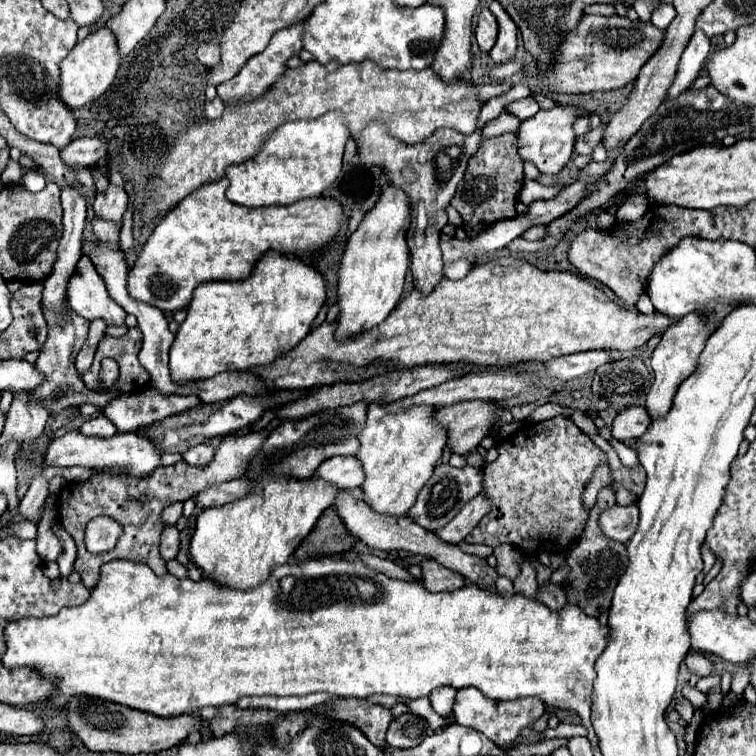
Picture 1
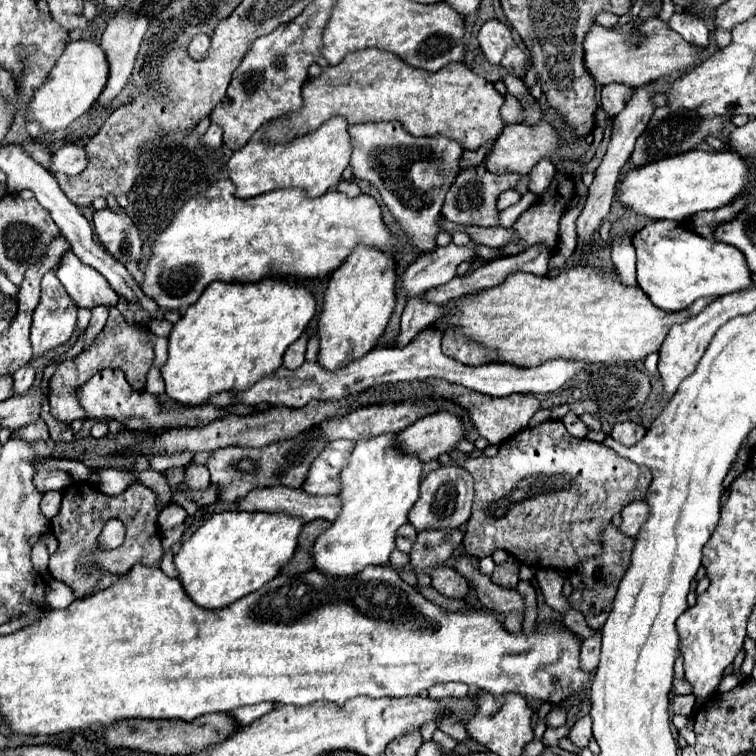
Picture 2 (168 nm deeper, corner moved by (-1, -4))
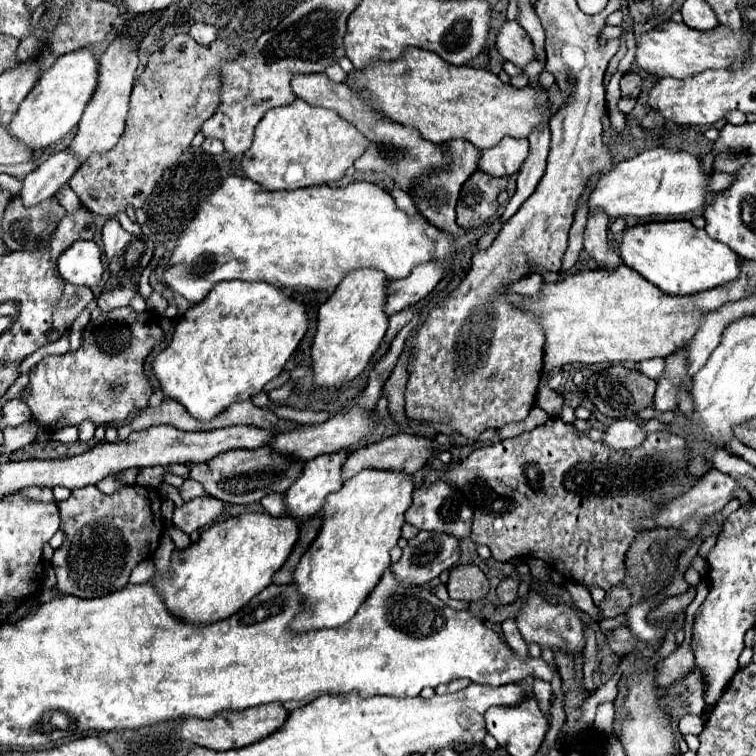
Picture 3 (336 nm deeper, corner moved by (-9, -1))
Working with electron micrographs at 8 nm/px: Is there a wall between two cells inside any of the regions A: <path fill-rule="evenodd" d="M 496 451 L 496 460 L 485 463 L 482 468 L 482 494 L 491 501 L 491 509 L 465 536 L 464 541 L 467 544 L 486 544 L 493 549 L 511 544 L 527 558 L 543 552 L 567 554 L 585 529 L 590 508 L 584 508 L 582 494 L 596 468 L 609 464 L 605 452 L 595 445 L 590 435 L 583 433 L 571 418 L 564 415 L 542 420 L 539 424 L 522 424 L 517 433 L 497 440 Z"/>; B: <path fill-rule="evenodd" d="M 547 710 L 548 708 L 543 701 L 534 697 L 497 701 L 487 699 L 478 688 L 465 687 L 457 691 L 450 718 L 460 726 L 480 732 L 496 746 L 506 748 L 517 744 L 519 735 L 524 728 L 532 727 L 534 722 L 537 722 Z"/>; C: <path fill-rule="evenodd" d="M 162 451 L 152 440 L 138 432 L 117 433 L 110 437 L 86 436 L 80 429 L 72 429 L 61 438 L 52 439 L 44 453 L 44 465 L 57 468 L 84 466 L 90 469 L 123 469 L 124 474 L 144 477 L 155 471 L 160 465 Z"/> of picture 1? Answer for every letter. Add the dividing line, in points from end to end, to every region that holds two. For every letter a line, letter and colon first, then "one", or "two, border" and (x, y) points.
A: one
B: one
C: one

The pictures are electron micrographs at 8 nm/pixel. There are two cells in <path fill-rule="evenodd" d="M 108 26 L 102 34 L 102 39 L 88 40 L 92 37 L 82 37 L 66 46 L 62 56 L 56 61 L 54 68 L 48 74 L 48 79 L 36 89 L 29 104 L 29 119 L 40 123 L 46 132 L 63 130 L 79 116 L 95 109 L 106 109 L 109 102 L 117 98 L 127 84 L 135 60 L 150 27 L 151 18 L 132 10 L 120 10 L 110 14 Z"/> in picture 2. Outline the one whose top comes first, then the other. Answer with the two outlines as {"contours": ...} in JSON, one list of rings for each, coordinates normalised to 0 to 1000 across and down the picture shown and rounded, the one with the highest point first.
{"contours":[[[[159,13],[146,19],[148,24],[143,26],[143,34],[135,45],[135,52],[130,50],[134,63],[136,63],[144,83],[144,102],[140,116],[132,124],[131,132],[127,135],[126,144],[140,144],[144,135],[155,130],[168,111],[176,90],[179,90],[179,79],[190,52],[190,48],[198,36],[200,24],[175,13]]],[[[108,49],[87,61],[82,74],[74,81],[71,90],[63,98],[63,104],[48,118],[38,138],[38,157],[53,163],[61,175],[83,172],[104,153],[124,144],[144,102],[144,83],[130,53],[116,53],[122,49]]]]}

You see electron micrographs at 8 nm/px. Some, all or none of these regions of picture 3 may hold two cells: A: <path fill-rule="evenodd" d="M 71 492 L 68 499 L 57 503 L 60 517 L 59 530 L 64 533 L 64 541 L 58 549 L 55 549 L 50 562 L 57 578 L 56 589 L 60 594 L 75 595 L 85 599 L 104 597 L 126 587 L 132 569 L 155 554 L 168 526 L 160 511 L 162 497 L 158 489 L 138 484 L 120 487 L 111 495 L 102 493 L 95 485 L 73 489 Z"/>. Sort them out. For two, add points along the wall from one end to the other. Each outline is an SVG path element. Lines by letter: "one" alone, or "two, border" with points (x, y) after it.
A: one

